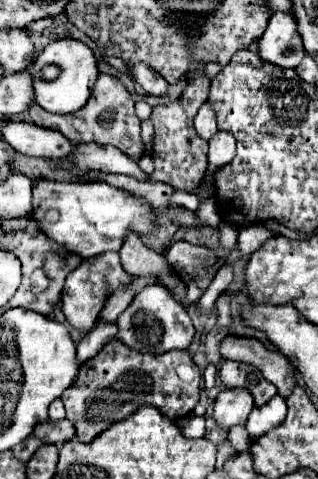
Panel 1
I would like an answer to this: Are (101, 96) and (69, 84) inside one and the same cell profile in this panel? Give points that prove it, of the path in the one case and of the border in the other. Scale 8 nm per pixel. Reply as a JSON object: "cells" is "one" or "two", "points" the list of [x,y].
{"cells":"two","points":[[34,102],[50,113],[75,113],[88,102],[101,70]]}

